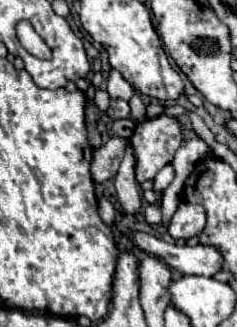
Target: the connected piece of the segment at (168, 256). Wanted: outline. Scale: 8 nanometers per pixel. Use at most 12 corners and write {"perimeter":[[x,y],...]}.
{"perimeter":[[131,232],[133,246],[181,274],[215,276],[221,252],[177,246],[147,232]]}

